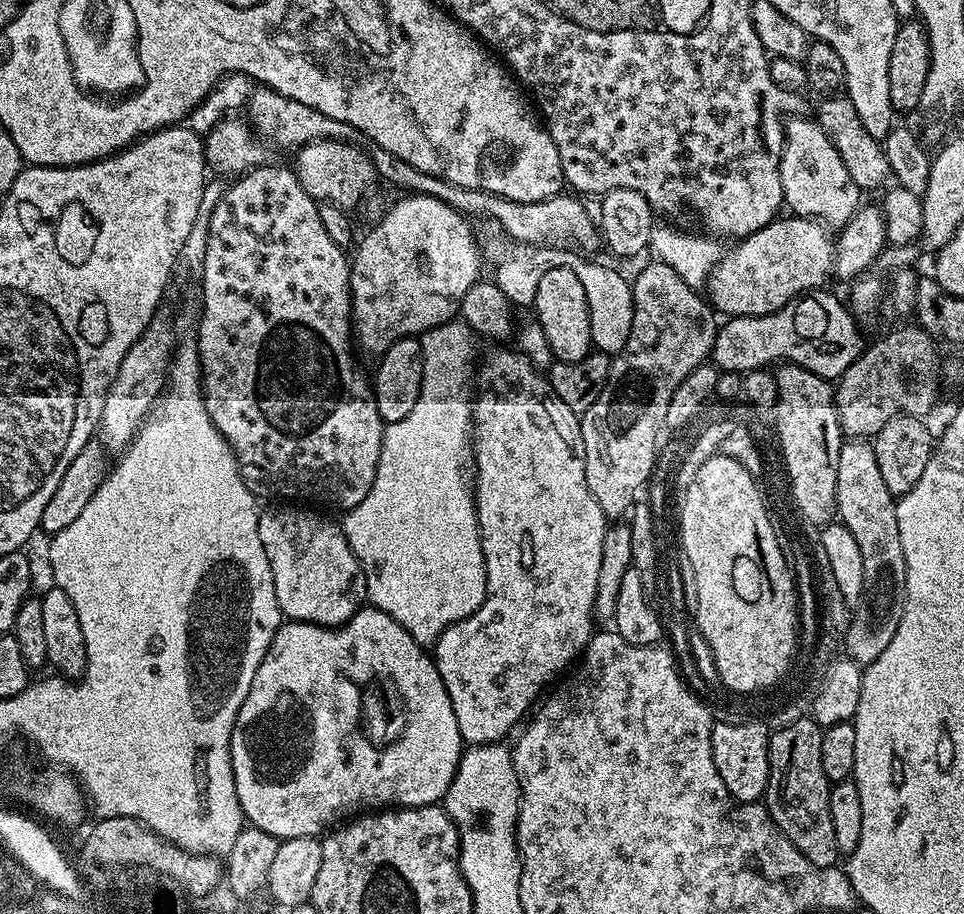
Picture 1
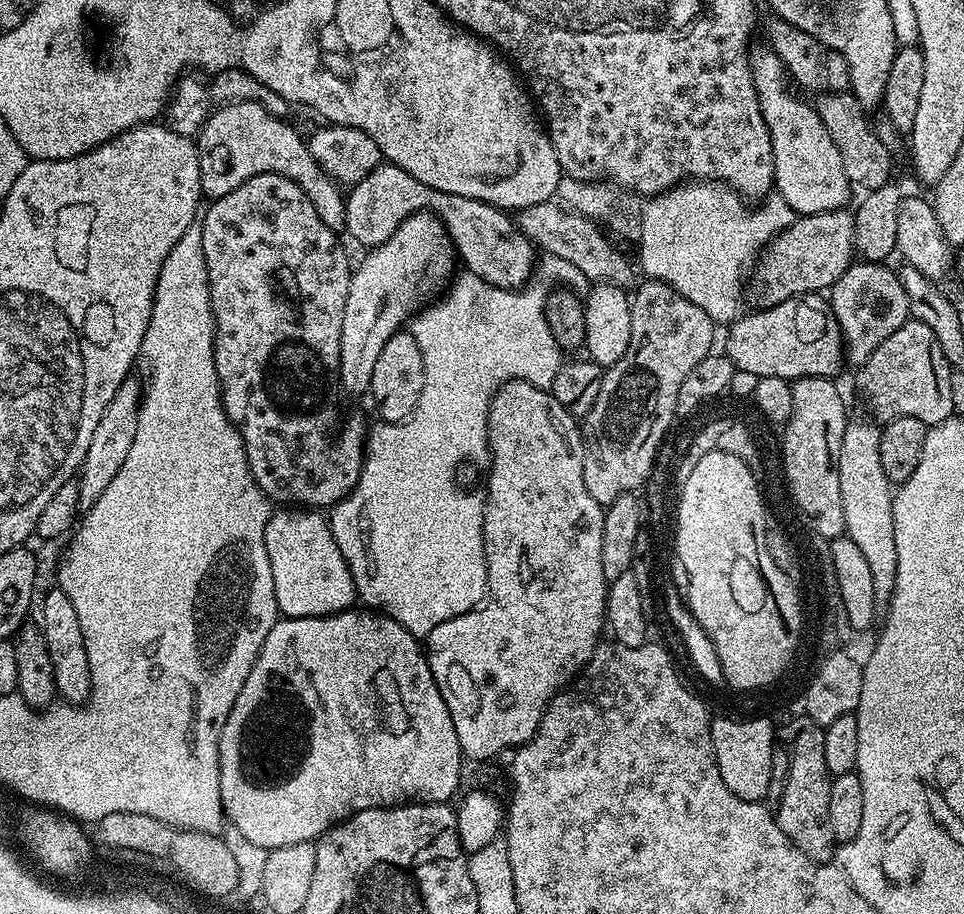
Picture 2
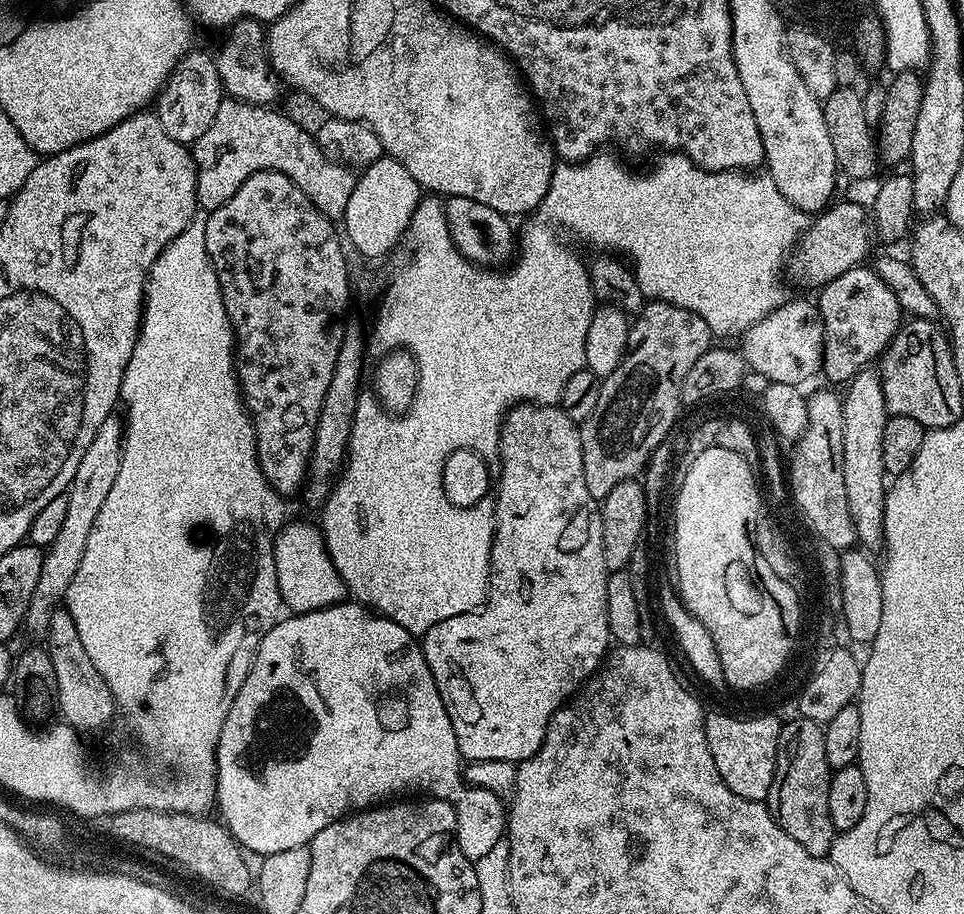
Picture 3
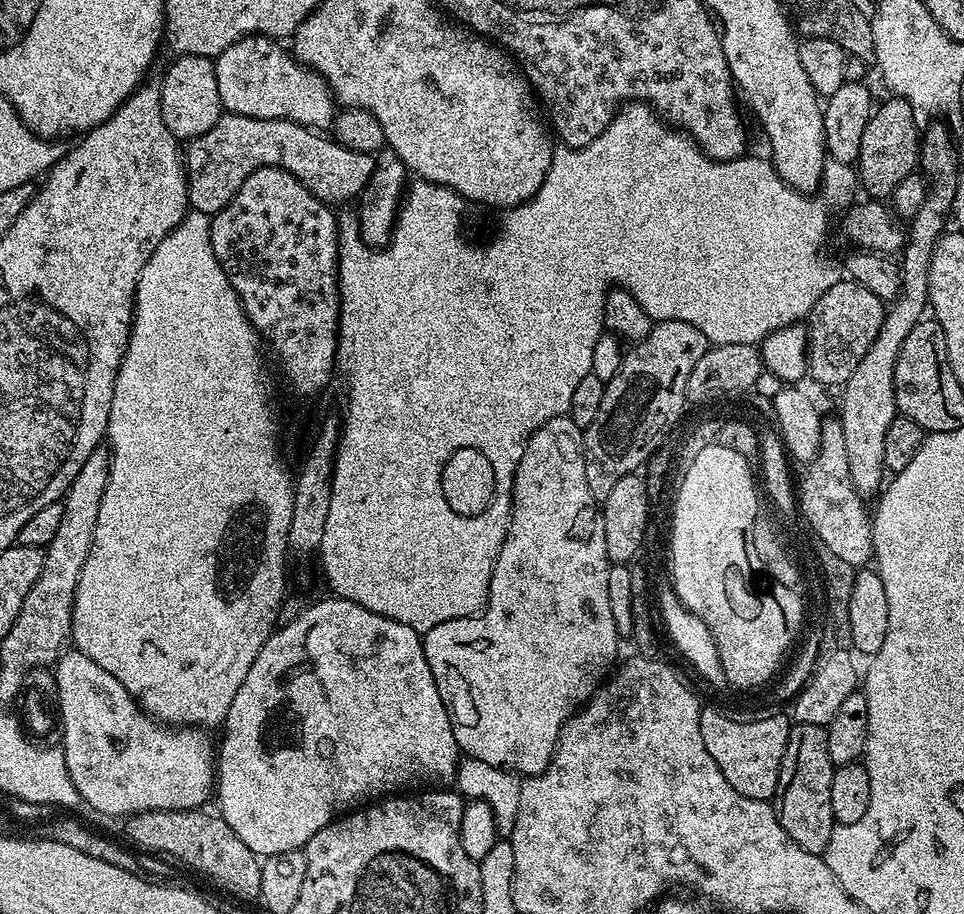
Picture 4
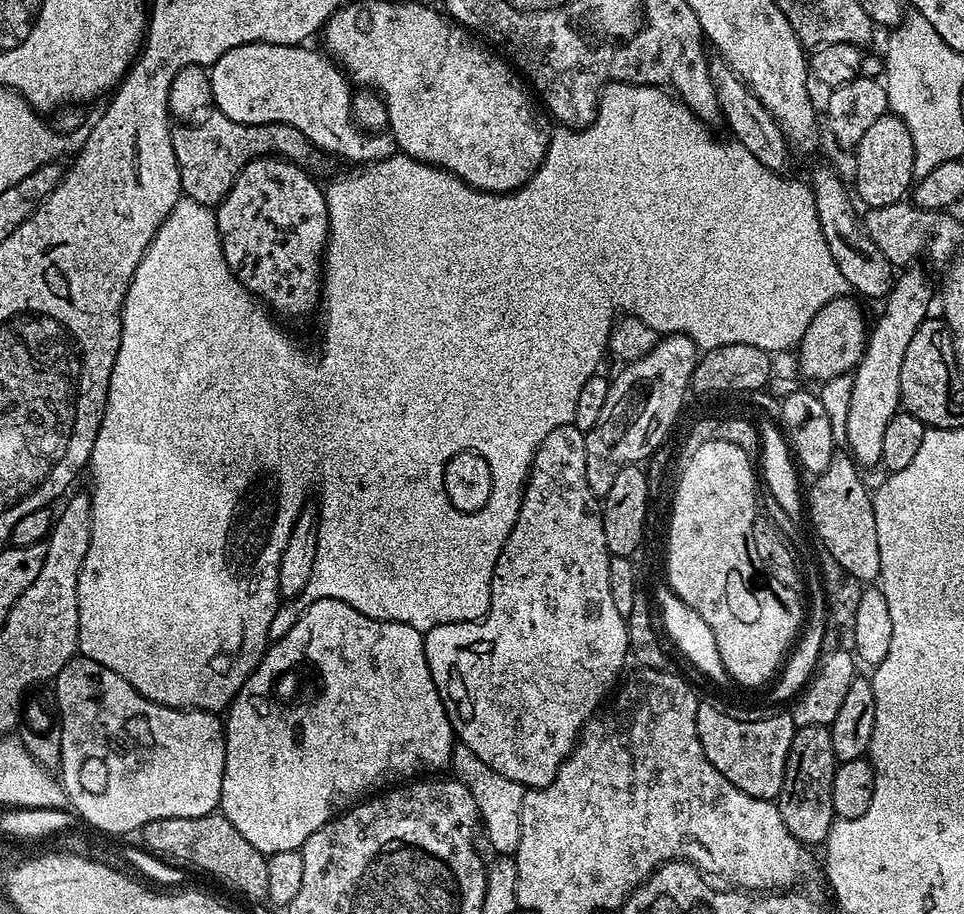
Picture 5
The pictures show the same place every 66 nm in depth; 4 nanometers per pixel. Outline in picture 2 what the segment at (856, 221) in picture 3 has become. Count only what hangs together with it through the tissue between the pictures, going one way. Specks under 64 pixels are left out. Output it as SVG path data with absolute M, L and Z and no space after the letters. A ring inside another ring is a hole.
M851 211L819 212L793 219L760 253L746 284L747 295L756 299L757 309L768 309L791 296L823 293L854 263L855 246L856 217Z

